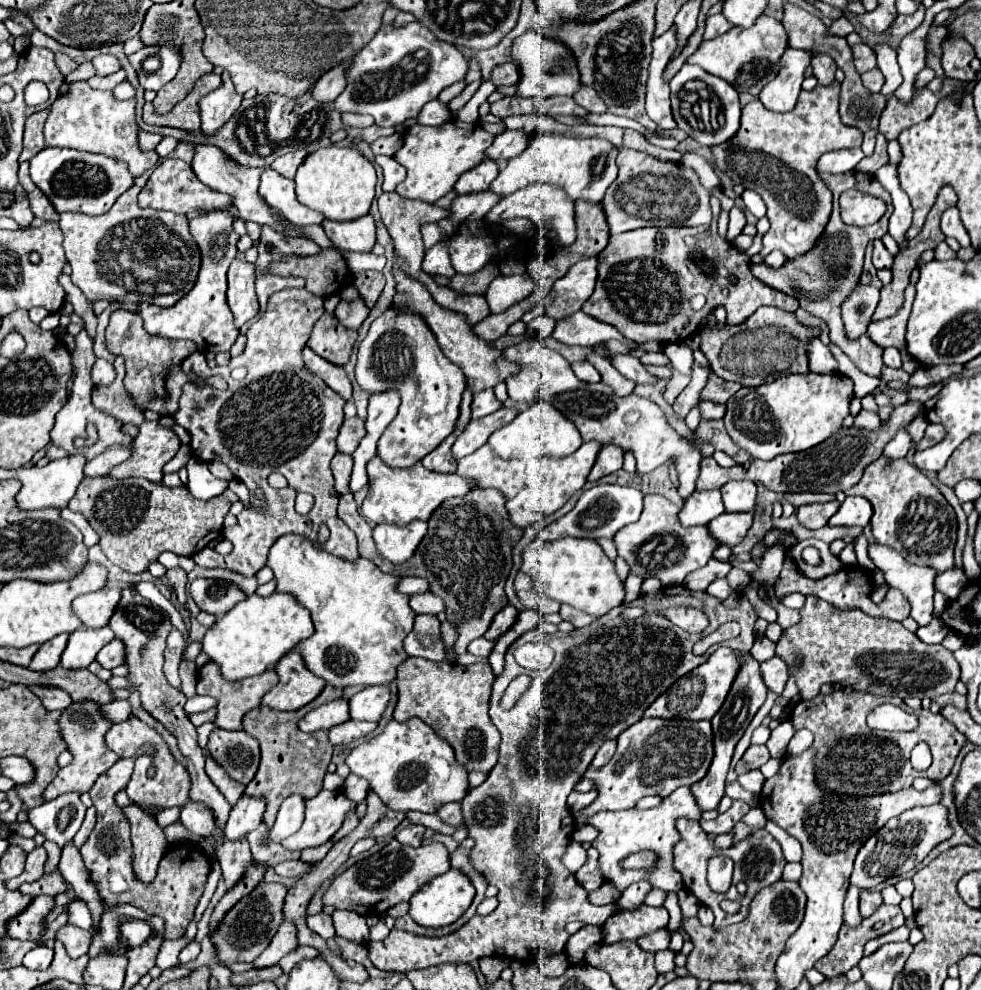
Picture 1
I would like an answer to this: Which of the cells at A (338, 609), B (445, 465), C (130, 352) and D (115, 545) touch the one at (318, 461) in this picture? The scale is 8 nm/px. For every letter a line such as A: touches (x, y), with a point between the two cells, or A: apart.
A: touches (288, 534)
B: apart
C: touches (179, 397)
D: touches (199, 551)

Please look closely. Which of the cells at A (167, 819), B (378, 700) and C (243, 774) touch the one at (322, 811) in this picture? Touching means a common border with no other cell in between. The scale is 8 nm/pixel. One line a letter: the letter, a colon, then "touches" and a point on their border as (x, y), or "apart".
A: apart
B: apart
C: apart

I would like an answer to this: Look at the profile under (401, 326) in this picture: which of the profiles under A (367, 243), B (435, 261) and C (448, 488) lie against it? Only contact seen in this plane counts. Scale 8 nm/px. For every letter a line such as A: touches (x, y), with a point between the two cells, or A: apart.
A: apart
B: apart
C: touches (394, 467)

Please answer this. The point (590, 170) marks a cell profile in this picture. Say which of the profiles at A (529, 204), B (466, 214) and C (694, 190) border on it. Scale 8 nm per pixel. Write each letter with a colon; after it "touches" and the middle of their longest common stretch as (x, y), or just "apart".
A: touches (545, 183)
B: touches (494, 193)
C: touches (614, 179)

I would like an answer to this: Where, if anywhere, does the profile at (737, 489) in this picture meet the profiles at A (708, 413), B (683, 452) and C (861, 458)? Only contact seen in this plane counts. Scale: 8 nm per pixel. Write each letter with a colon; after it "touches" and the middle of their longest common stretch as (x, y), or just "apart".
A: apart
B: apart
C: touches (738, 480)

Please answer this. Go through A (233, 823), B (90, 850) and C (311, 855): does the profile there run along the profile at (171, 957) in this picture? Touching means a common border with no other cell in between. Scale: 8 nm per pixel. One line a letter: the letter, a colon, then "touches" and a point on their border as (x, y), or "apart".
A: apart
B: touches (173, 939)
C: apart

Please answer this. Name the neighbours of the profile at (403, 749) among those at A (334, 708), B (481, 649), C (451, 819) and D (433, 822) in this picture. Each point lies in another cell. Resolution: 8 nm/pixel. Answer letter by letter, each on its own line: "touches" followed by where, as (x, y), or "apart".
A: apart
B: apart
C: touches (446, 803)
D: touches (420, 812)

